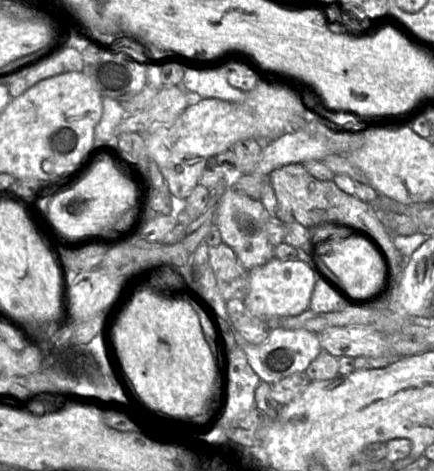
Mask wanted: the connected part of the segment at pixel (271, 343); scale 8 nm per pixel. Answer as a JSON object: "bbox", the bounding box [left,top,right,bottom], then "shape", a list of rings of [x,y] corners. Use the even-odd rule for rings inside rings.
{"bbox":[234,326,322,384],"shape":[[[274,326],[268,338],[260,345],[249,344],[236,330],[234,330],[234,338],[261,381],[269,384],[274,384],[292,374],[305,372],[311,362],[322,352],[318,335],[304,329],[291,330]]]}

